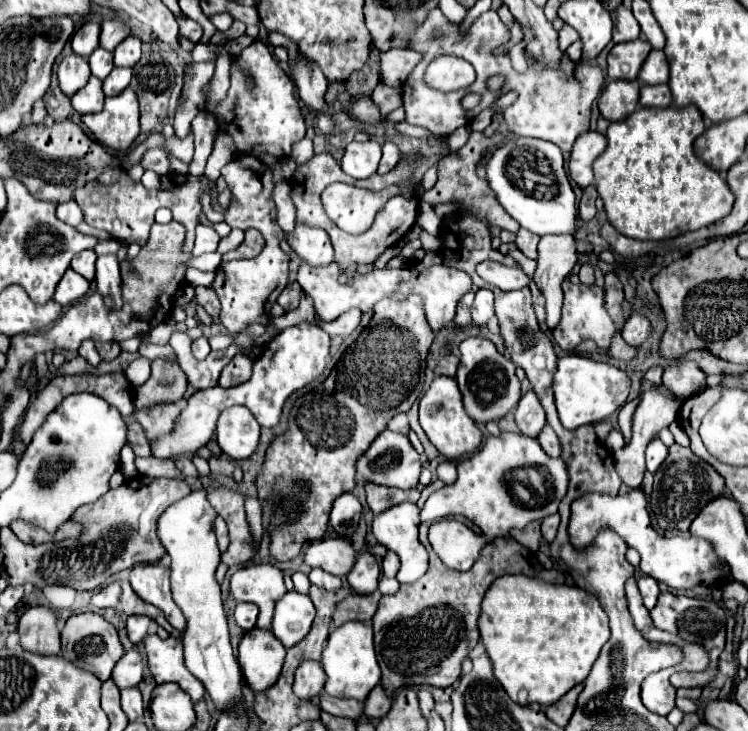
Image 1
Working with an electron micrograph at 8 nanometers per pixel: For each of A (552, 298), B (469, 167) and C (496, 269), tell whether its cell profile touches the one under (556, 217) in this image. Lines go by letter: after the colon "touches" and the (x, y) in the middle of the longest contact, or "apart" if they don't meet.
A: touches (557, 233)
B: touches (500, 203)
C: apart

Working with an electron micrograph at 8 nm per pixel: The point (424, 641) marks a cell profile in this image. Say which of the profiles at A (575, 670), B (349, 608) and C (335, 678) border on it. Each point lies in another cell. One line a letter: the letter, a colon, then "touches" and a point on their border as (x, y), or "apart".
A: touches (484, 596)
B: touches (376, 608)
C: touches (375, 653)

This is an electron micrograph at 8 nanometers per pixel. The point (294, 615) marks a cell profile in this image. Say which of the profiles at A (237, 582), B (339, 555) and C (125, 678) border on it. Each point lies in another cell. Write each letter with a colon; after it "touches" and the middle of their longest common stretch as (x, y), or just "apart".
A: touches (274, 608)
B: apart
C: apart

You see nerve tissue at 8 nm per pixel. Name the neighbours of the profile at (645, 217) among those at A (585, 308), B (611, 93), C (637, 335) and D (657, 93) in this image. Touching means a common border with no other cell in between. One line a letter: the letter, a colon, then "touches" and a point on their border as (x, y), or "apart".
A: apart
B: touches (625, 115)
C: apart
D: touches (656, 106)

